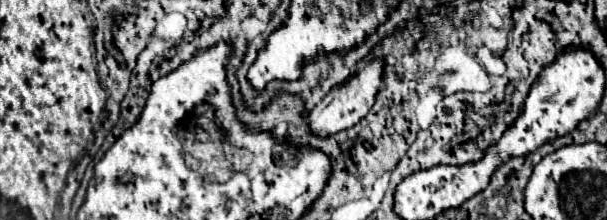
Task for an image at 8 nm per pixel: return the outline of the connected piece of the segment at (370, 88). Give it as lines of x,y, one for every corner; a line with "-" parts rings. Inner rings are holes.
371,62
365,70
359,70
357,74
353,74
351,78
347,78
341,86
335,86
309,114
309,132
313,136
319,138
327,138
333,136
341,130
347,130
351,126
355,126
373,106
375,102
375,94
381,86
381,74
383,74
383,64
381,62

